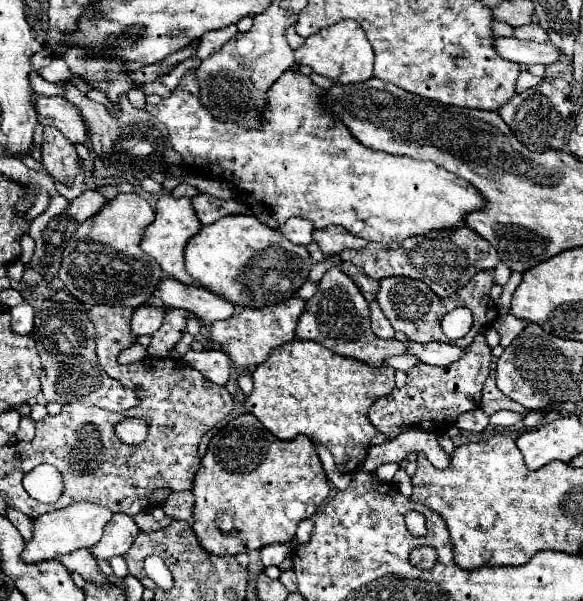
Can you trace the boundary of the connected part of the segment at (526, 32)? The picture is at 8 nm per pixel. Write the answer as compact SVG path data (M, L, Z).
M527 24L527 26L519 26L513 28L513 36L519 40L533 40L533 42L547 42L547 32L537 26L537 24Z

